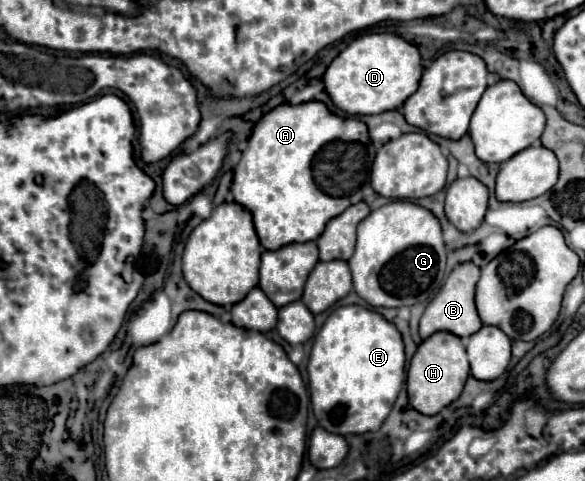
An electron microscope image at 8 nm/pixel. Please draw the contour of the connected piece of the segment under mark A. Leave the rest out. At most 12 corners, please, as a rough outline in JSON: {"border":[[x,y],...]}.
{"border":[[322,101],[254,125],[232,181],[262,247],[362,199],[370,135]]}

